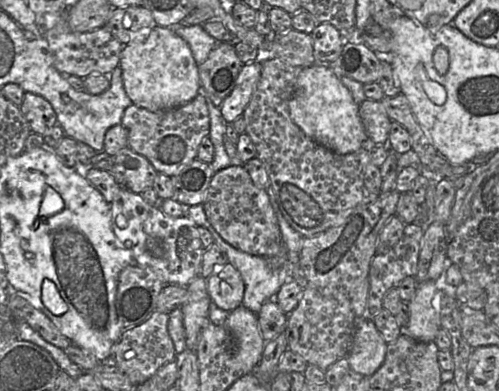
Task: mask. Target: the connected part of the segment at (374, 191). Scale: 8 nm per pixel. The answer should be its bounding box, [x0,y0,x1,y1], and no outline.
[243,58,383,237]

